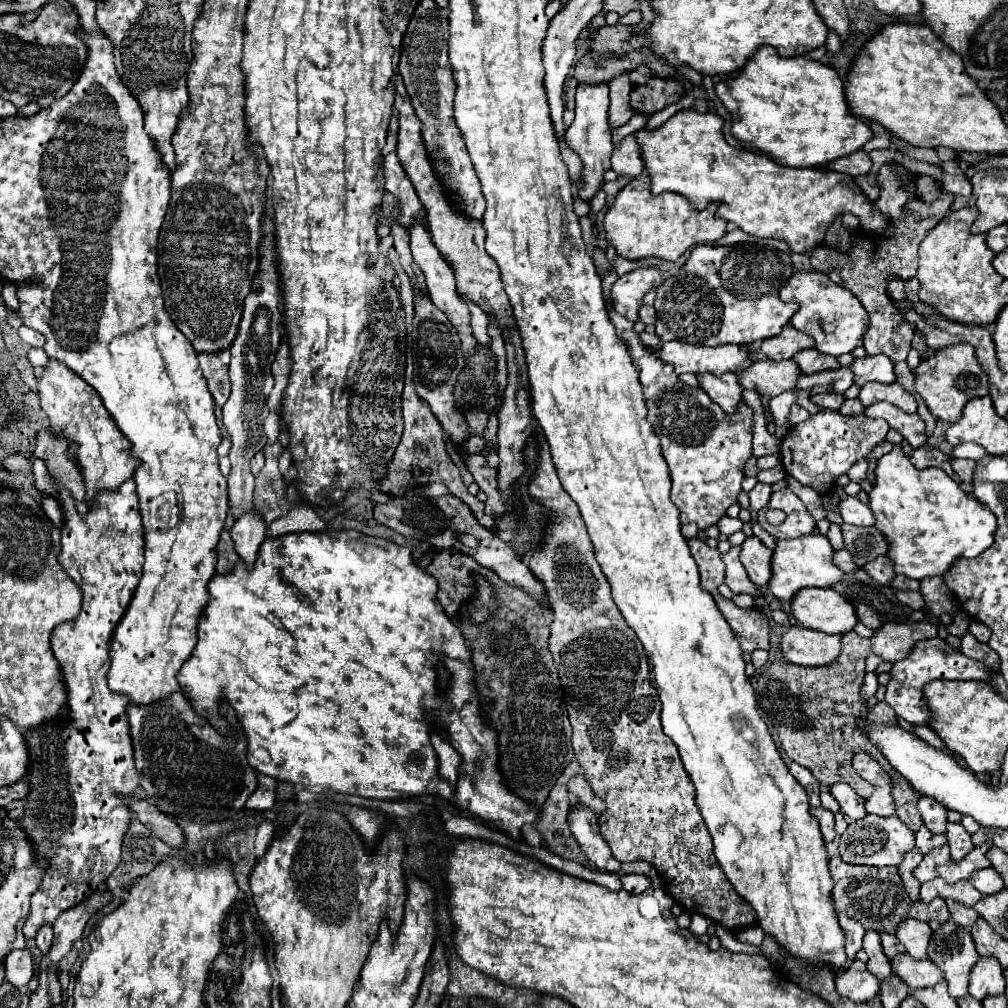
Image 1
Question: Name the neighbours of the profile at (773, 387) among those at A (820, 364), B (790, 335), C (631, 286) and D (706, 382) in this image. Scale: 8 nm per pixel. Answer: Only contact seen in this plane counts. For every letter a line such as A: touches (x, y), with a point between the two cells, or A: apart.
A: touches (797, 365)
B: touches (775, 360)
C: apart
D: touches (739, 382)

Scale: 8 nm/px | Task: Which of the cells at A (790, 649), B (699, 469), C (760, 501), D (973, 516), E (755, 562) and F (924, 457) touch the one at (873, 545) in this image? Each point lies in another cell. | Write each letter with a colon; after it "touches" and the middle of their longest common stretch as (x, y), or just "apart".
A: apart
B: apart
C: apart
D: touches (885, 537)
E: apart
F: apart

